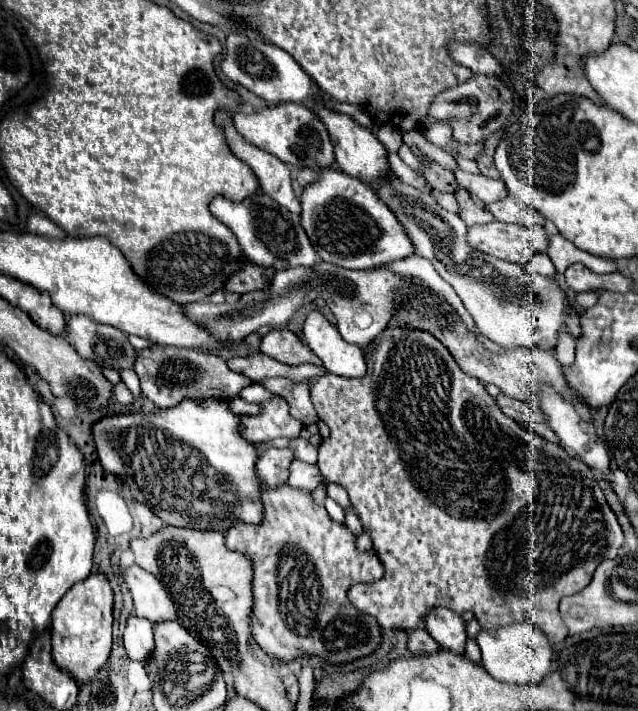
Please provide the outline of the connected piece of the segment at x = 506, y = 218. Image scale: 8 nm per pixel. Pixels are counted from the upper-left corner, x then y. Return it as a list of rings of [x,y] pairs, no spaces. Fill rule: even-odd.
[[[507,195],[505,199],[491,203],[489,211],[493,213],[493,217],[497,221],[503,221],[503,223],[521,223],[521,225],[527,225],[527,227],[545,225],[545,219],[539,211],[535,211],[533,207],[519,205],[513,195]]]

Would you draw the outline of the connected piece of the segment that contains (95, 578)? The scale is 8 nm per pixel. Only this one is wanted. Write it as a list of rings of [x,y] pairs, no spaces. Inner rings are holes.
[[[93,573],[83,583],[71,587],[51,615],[51,655],[53,663],[71,675],[79,689],[91,685],[111,655],[113,591],[105,575]]]

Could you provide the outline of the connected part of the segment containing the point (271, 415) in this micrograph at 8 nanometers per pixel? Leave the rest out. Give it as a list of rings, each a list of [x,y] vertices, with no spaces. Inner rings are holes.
[[[273,395],[267,403],[259,403],[261,413],[241,417],[241,435],[251,443],[271,441],[279,437],[299,437],[303,423],[289,413],[289,403],[283,395]]]

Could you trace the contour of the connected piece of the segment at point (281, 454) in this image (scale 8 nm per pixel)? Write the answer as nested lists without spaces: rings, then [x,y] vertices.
[[[285,447],[285,449],[267,449],[259,455],[257,463],[255,463],[255,471],[259,475],[259,479],[265,485],[281,485],[287,481],[287,467],[293,459],[293,453]]]

